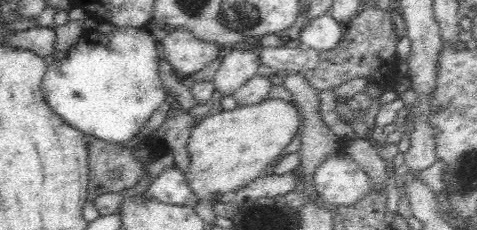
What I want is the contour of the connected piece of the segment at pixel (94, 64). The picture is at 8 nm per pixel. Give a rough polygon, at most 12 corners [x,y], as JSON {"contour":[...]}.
{"contour":[[143,28],[82,33],[42,92],[70,126],[124,143],[167,91]]}

